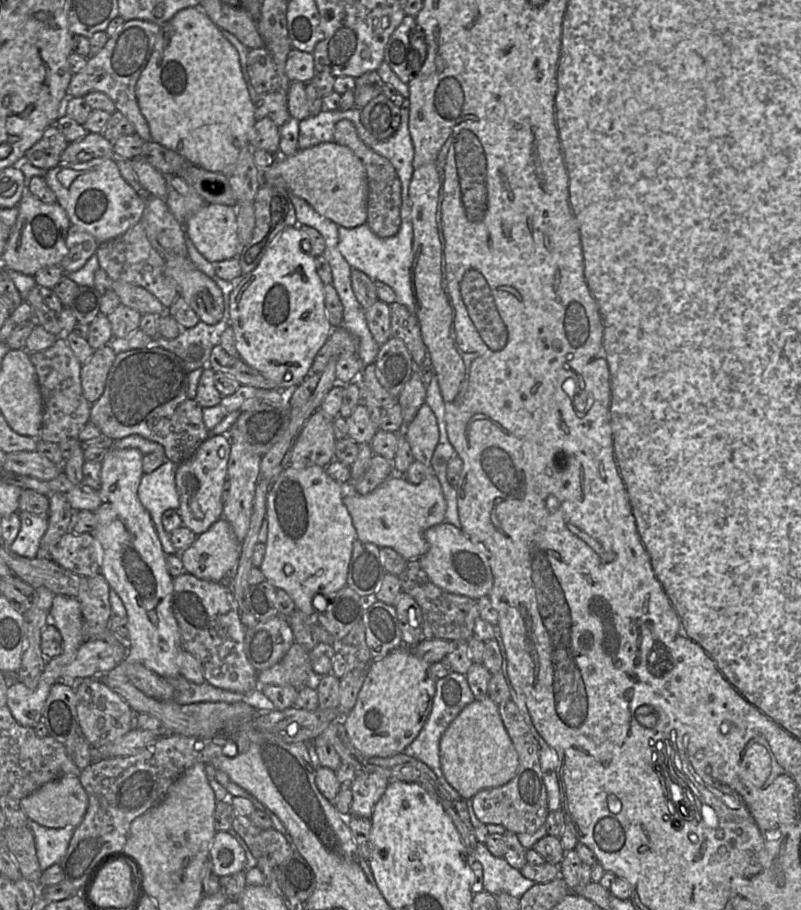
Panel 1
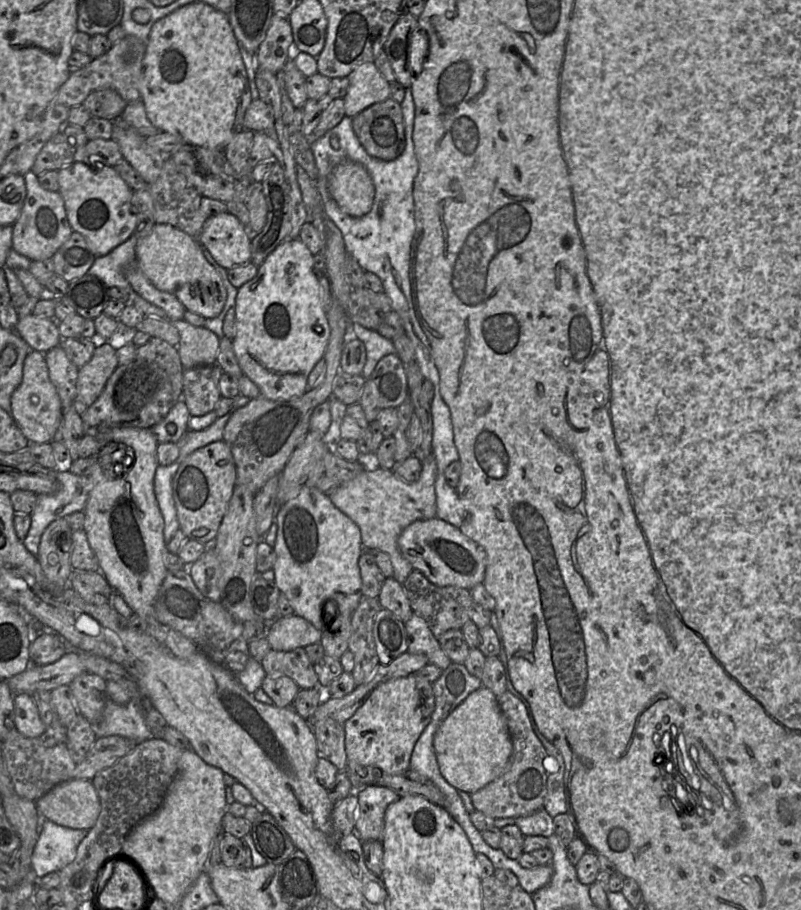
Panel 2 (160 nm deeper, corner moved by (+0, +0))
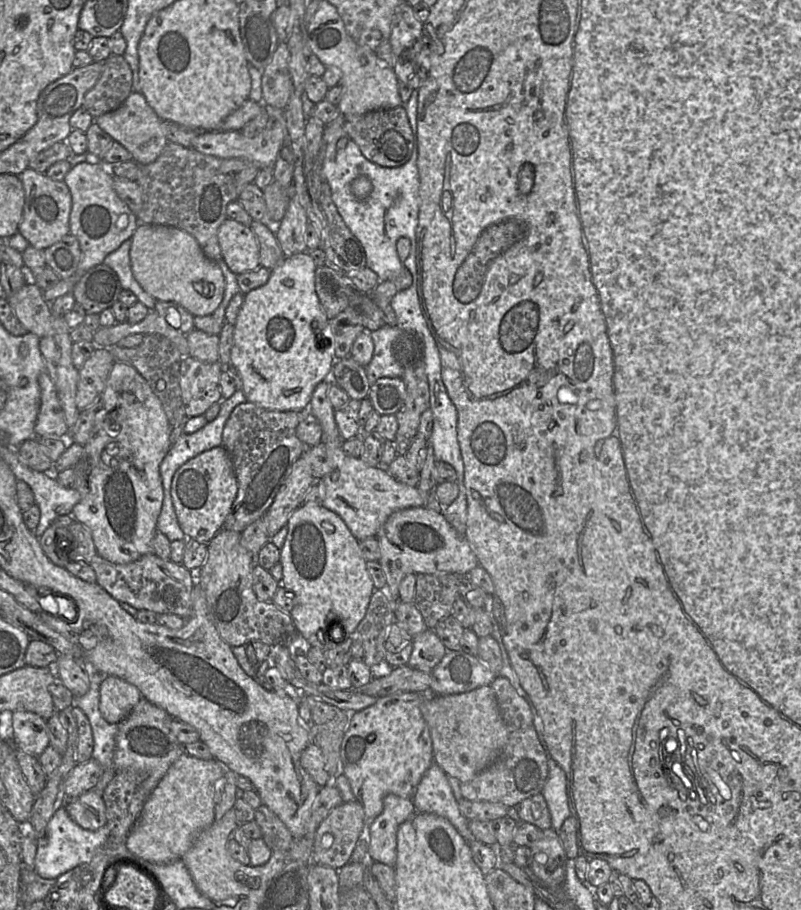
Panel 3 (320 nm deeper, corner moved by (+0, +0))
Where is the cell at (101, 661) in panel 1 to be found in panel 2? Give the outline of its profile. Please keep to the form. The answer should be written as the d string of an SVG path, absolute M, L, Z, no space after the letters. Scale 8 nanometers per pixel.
M69 649L59 660L45 665L31 664L5 681L13 694L32 695L36 691L51 691L58 686L69 685L75 677L85 671L79 653Z

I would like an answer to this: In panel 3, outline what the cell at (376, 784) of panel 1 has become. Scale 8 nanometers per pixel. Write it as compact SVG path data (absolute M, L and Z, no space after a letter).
M388 794L383 810L369 828L368 854L374 862L394 868L397 860L397 830L416 813L412 800Z

